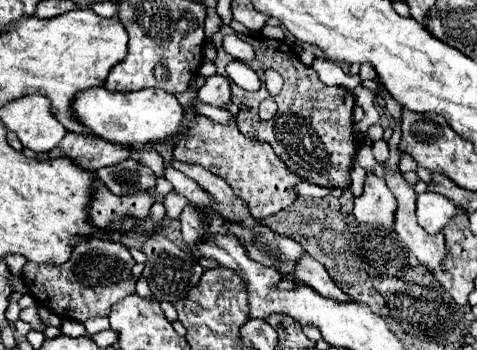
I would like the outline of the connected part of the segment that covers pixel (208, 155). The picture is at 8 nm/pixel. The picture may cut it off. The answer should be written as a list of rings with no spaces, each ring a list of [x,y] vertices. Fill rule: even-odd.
[[[194,116],[190,126],[174,140],[174,158],[200,164],[202,168],[226,180],[234,194],[248,204],[250,214],[258,222],[278,214],[298,198],[294,186],[300,182],[300,176],[292,176],[292,172],[288,172],[286,164],[272,152],[270,144],[246,138],[238,130],[236,122],[218,124],[206,116]],[[214,128],[218,130],[214,132]]]

